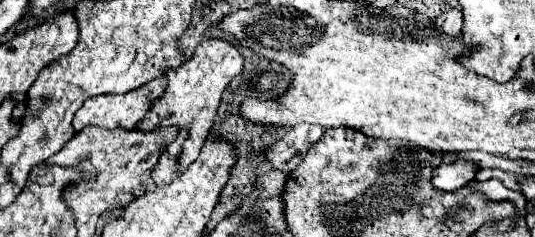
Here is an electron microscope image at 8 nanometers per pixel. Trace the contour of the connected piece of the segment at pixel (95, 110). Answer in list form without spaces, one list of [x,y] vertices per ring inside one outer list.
[[[164,74],[160,78],[154,78],[150,82],[146,82],[144,86],[136,88],[136,90],[130,90],[126,94],[102,94],[102,96],[94,96],[94,98],[88,98],[82,108],[76,112],[74,116],[74,130],[82,130],[84,126],[90,126],[90,124],[96,124],[100,128],[106,128],[106,130],[114,130],[114,128],[124,128],[124,130],[132,130],[136,128],[136,124],[146,116],[146,112],[150,110],[152,102],[164,94],[164,86],[166,86],[166,78]]]

